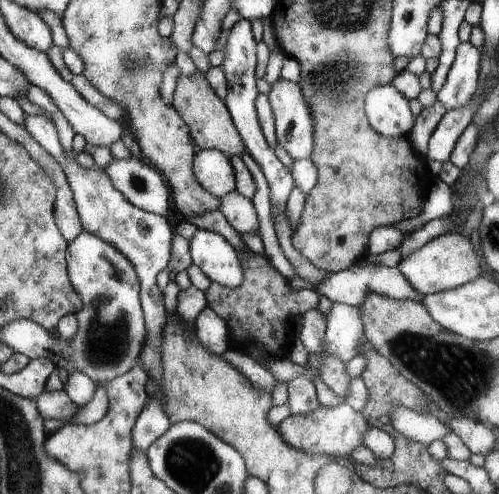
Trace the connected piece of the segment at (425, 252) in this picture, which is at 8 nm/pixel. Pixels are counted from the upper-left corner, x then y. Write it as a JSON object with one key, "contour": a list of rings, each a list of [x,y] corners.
{"contour":[[[458,232],[447,233],[427,241],[421,249],[411,253],[409,257],[401,257],[397,268],[405,275],[409,284],[423,296],[463,286],[473,279],[478,279],[483,273],[471,241]]]}

